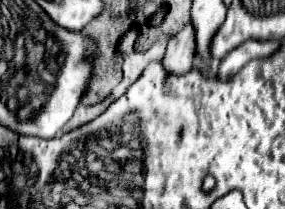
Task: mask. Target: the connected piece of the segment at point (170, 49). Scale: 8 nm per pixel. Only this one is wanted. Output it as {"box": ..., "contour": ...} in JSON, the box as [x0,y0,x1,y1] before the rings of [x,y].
{"box":[162,24,194,76],"contour":[[[188,24],[182,32],[170,38],[162,58],[162,66],[166,66],[166,70],[172,76],[182,76],[184,72],[192,70],[192,62],[194,62],[194,34],[192,26]]]}

